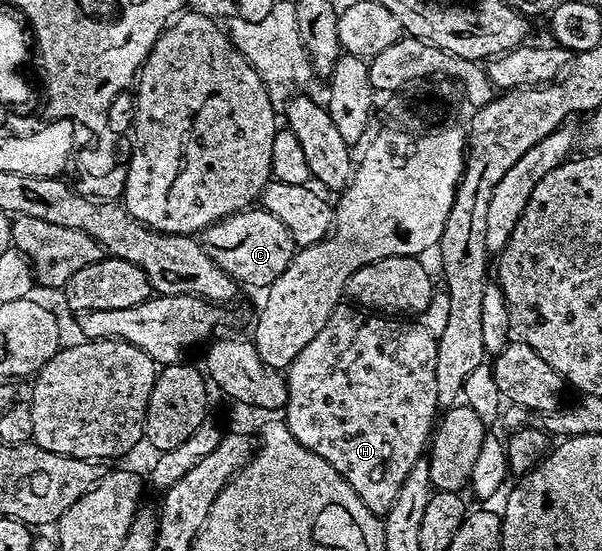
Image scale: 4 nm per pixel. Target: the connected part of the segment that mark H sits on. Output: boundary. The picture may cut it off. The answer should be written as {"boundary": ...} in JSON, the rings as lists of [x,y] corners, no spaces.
{"boundary":[[[341,303],[336,306],[330,319],[326,319],[326,327],[322,327],[322,331],[318,331],[318,335],[314,335],[314,339],[310,339],[310,343],[306,343],[306,347],[302,347],[300,354],[293,359],[286,370],[288,382],[286,424],[288,430],[292,432],[294,439],[298,439],[298,443],[302,443],[302,447],[306,447],[322,459],[326,459],[326,463],[330,463],[330,467],[334,467],[334,471],[338,471],[342,475],[342,479],[346,479],[346,483],[350,483],[350,487],[354,487],[358,499],[362,499],[362,503],[366,503],[368,510],[381,519],[390,511],[390,507],[394,507],[394,499],[398,499],[398,491],[402,491],[402,483],[406,483],[406,475],[410,475],[414,463],[418,463],[425,456],[434,426],[438,421],[438,382],[434,379],[438,364],[436,338],[434,335],[430,335],[430,331],[426,331],[426,327],[419,320],[397,319],[392,315],[365,311],[352,303]]]}

